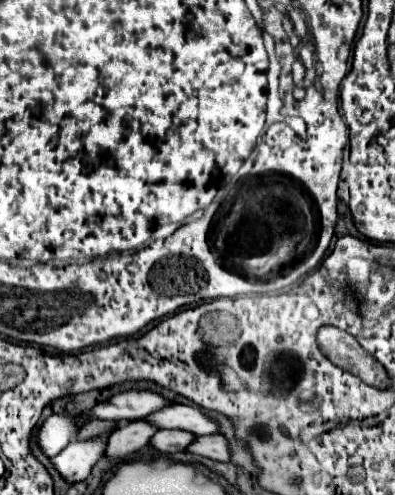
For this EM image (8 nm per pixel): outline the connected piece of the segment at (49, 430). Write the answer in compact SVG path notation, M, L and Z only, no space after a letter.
M52 415L46 419L44 427L40 429L38 443L48 457L54 457L56 453L60 453L70 443L70 439L76 431L78 431L78 425L72 417Z

